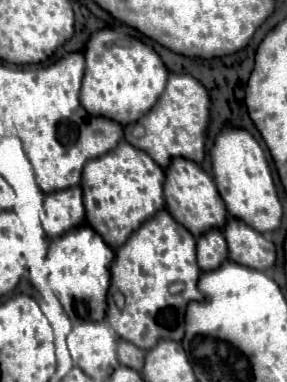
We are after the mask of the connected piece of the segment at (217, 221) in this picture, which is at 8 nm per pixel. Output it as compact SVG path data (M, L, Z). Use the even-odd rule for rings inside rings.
M182 157L172 161L172 165L166 169L164 199L166 199L166 209L172 213L172 217L176 217L176 221L184 225L194 237L200 237L210 229L222 229L226 225L228 211L216 189L216 183L194 161L184 161Z

